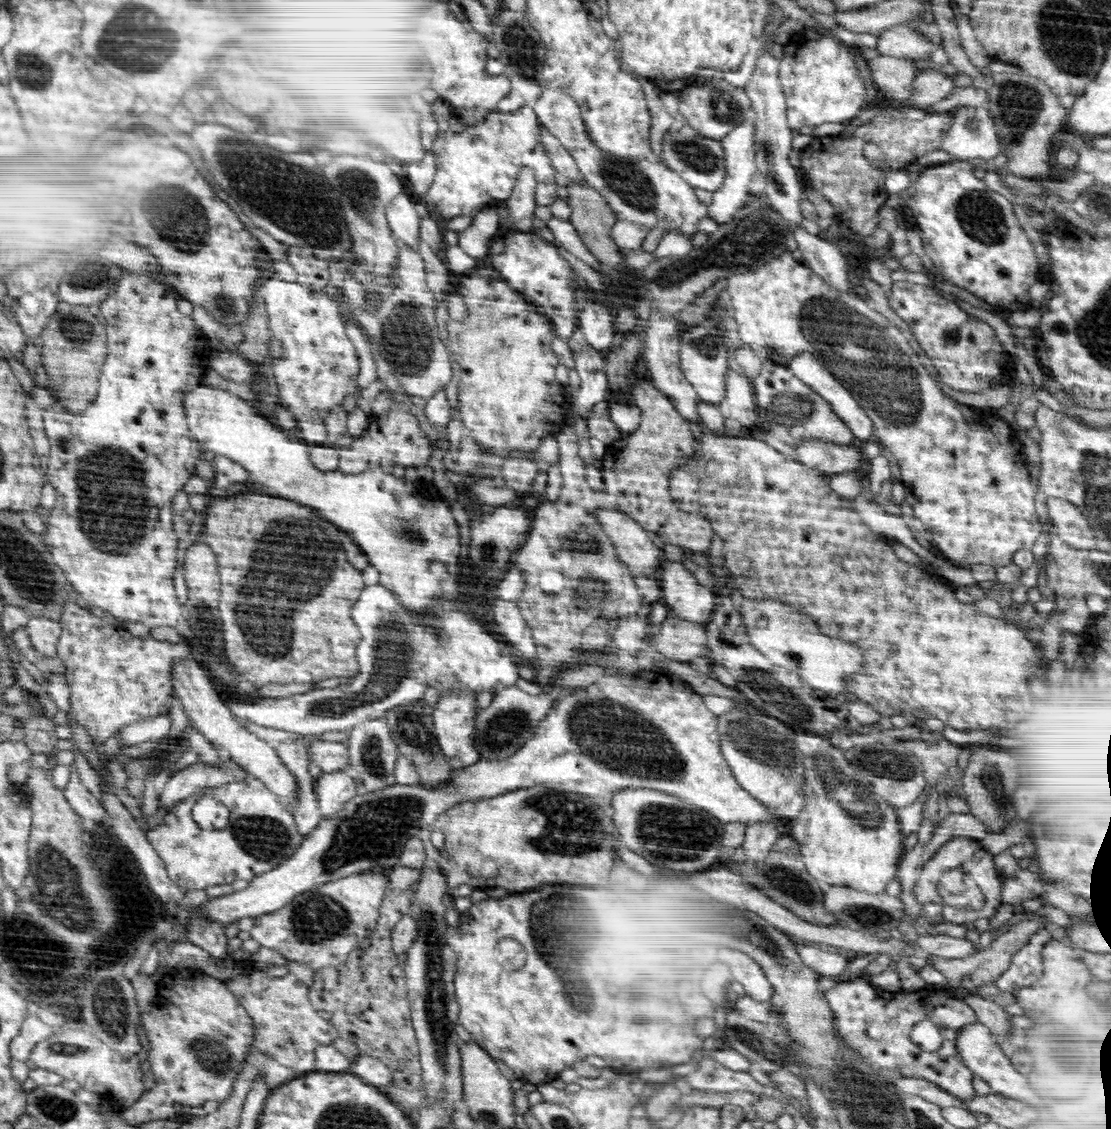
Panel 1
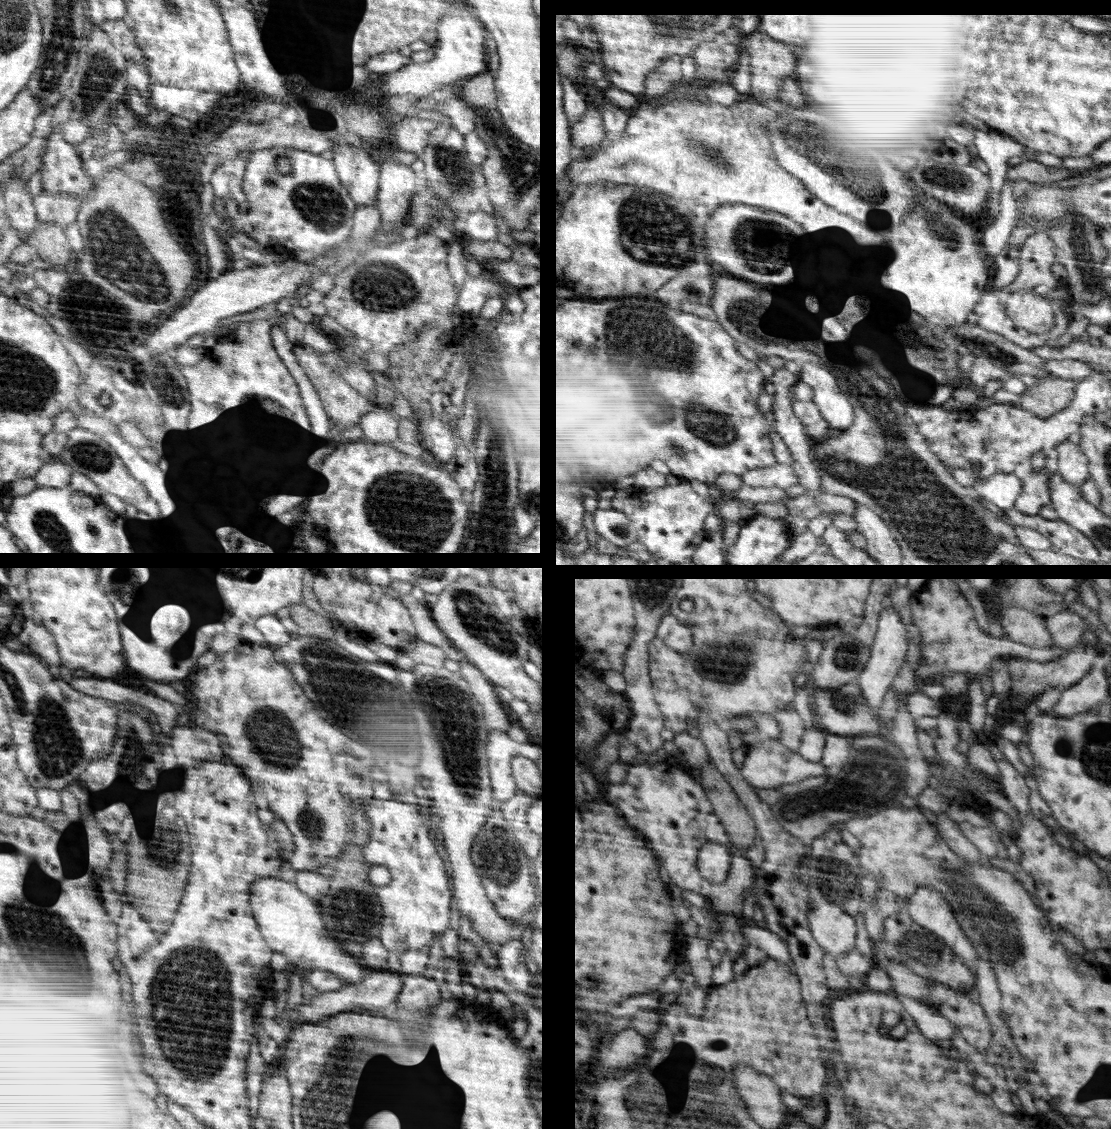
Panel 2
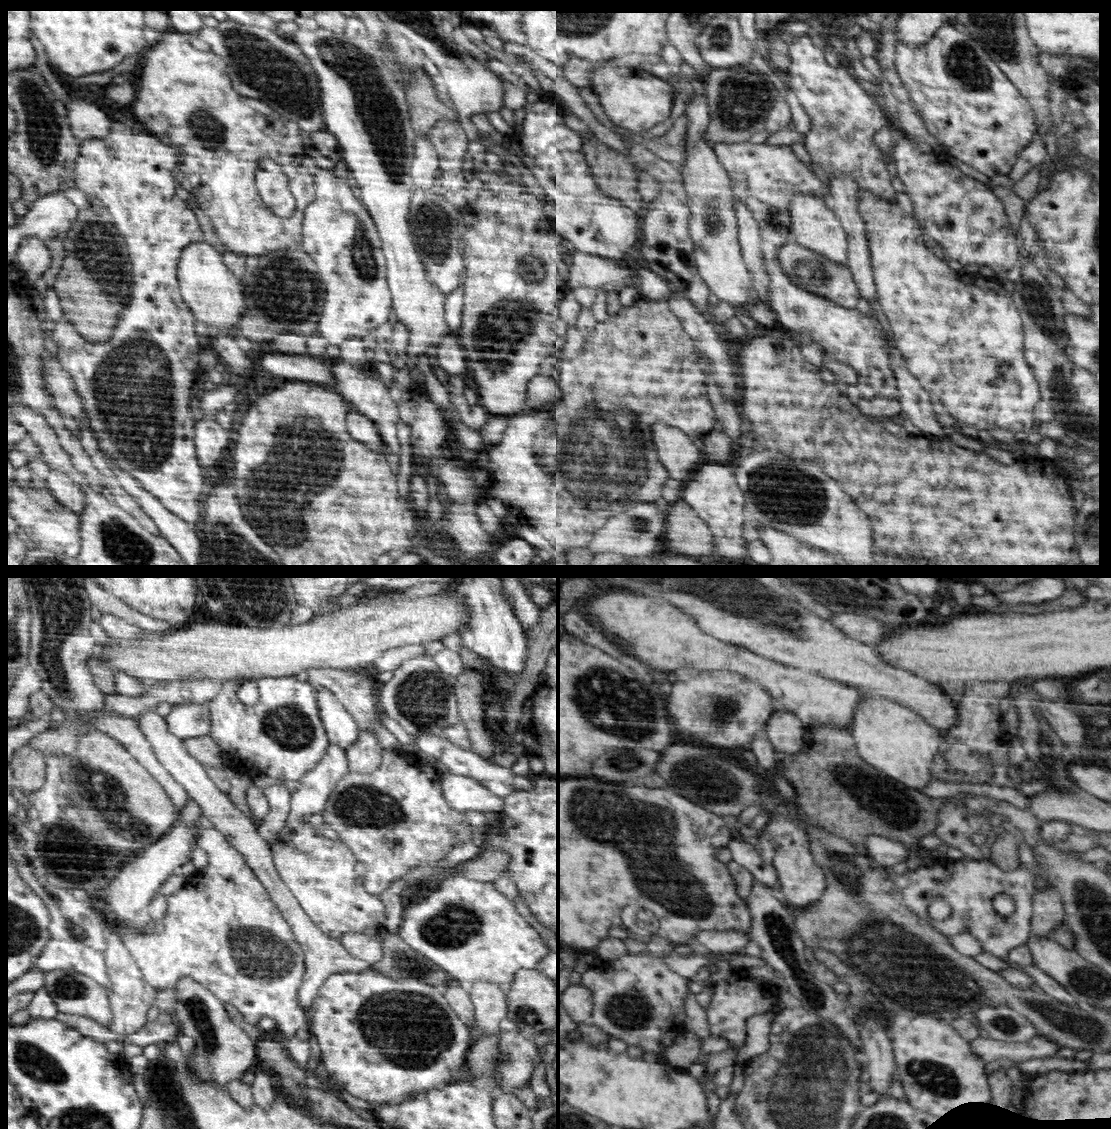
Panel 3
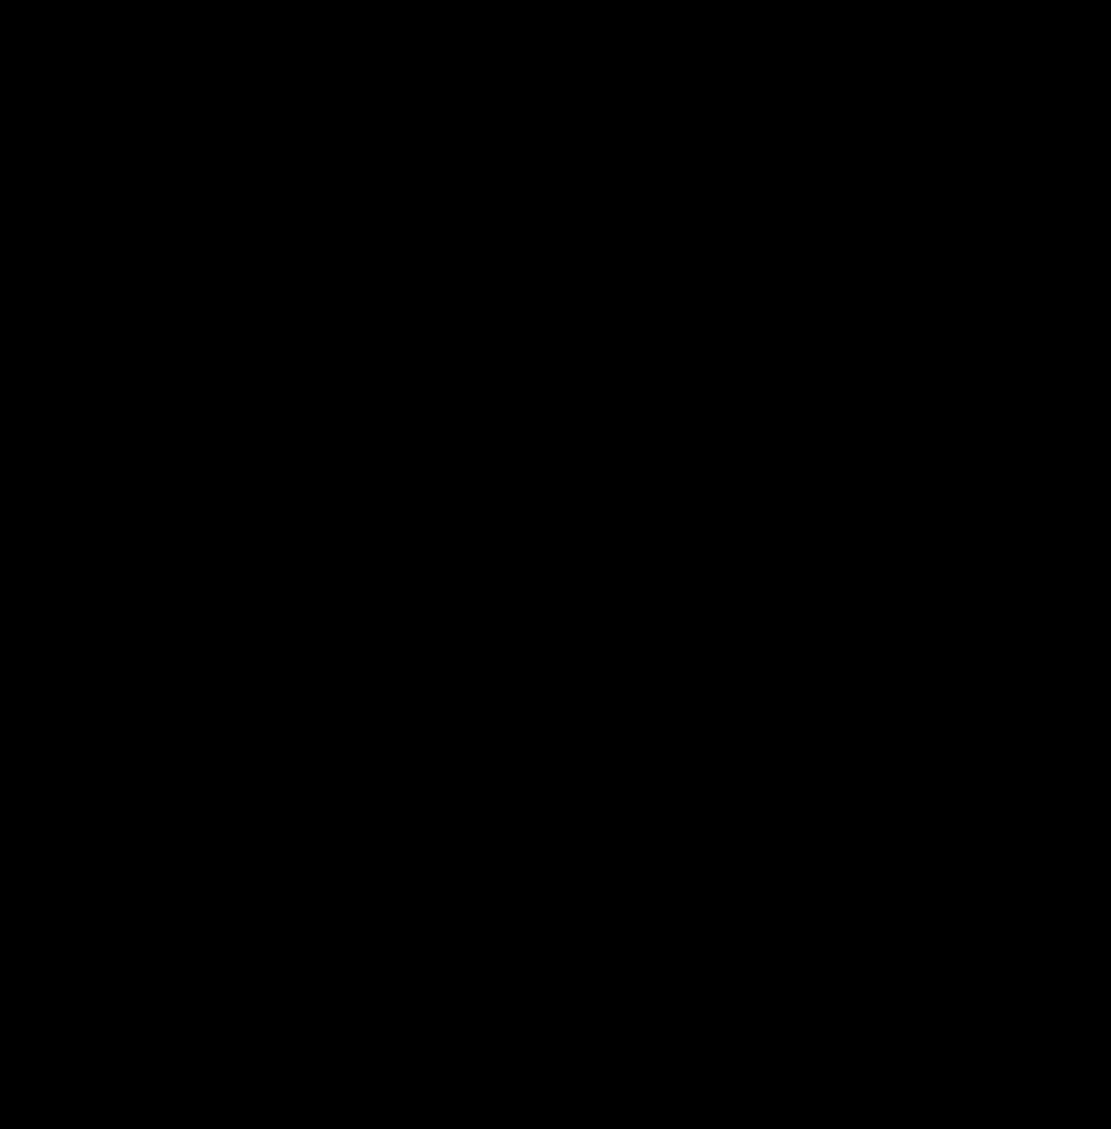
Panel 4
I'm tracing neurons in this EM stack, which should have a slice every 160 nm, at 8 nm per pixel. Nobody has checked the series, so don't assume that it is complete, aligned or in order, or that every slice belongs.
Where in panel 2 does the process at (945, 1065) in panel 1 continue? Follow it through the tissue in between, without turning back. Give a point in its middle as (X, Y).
(1002, 438)

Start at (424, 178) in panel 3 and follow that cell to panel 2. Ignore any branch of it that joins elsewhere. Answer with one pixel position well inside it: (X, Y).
(501, 750)

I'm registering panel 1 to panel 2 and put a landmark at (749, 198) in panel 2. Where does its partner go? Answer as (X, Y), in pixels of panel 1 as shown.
(669, 785)

